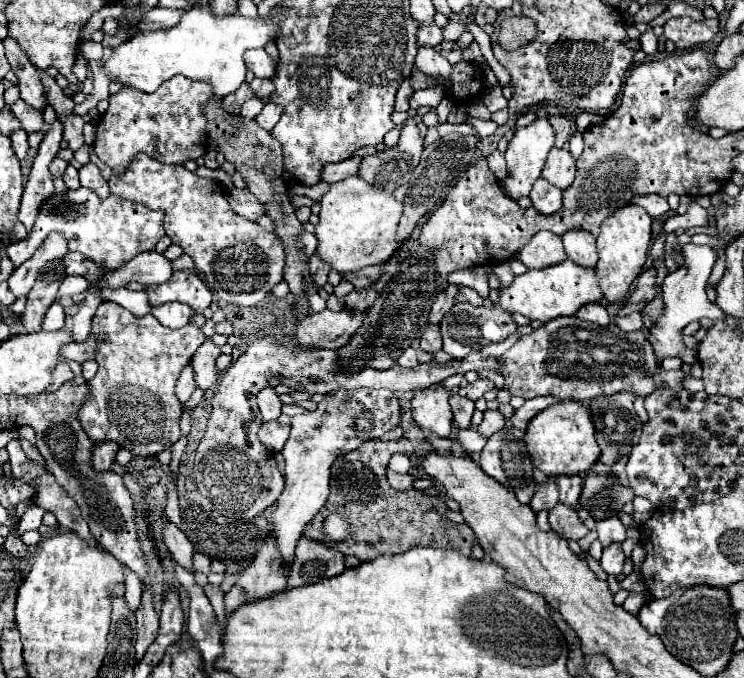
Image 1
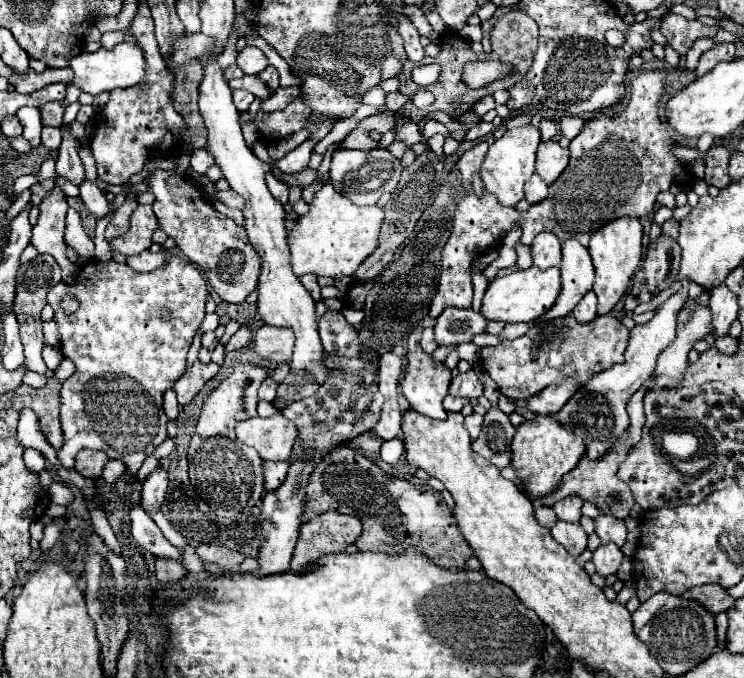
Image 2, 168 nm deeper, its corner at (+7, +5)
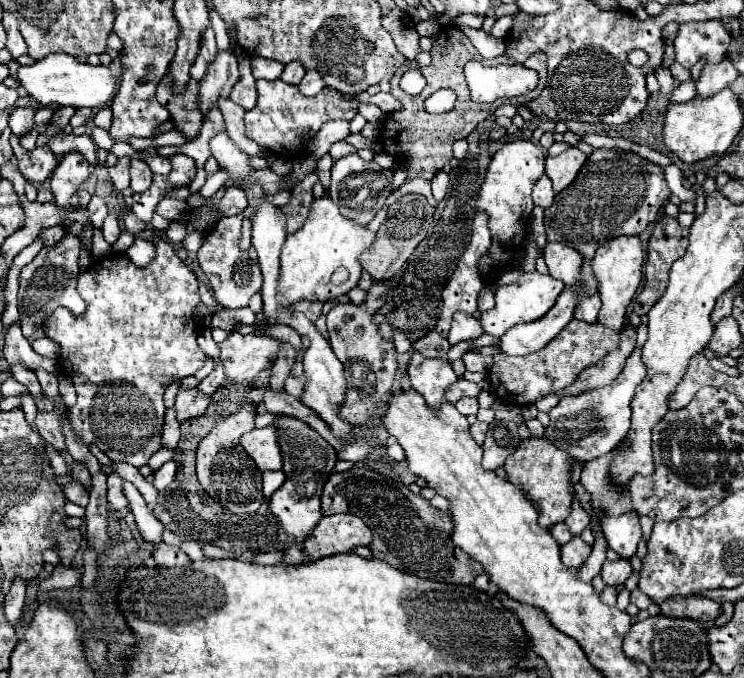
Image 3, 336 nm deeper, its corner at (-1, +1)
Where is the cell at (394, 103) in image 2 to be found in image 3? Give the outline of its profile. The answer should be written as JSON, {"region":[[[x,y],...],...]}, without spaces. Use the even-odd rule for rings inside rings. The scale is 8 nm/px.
{"region":[[[280,79],[256,81],[256,89],[258,89],[256,107],[244,114],[246,137],[256,141],[260,147],[272,151],[274,155],[280,155],[286,159],[302,157],[310,139],[320,131],[320,127],[326,121],[332,121],[332,119],[352,121],[354,115],[358,113],[358,103],[366,103],[366,105],[374,103],[384,113],[390,113],[394,107],[398,107],[398,101],[394,97],[390,97],[390,93],[382,93],[382,91],[376,95],[370,95],[366,91],[356,93],[356,95],[346,95],[332,87],[324,87],[318,95],[306,97],[300,93],[300,89],[296,85],[288,85]]]}

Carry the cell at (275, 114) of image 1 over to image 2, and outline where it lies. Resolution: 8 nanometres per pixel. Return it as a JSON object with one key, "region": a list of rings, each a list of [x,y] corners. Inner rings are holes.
{"region":[[[278,87],[268,99],[262,101],[262,111],[272,113],[286,109],[300,95],[300,87]]]}

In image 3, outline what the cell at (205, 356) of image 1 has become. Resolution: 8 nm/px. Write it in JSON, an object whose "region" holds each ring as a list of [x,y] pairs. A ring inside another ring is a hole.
{"region":[[[180,389],[176,395],[174,411],[176,411],[178,421],[182,423],[182,421],[190,421],[194,417],[204,415],[208,405],[210,405],[210,399],[202,397],[196,389]]]}

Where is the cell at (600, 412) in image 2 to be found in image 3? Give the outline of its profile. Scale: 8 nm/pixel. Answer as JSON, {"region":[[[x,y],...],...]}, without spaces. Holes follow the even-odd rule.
{"region":[[[636,349],[626,359],[624,369],[610,385],[580,393],[580,395],[572,395],[572,397],[562,397],[562,401],[548,413],[550,423],[548,423],[548,431],[544,433],[546,439],[550,439],[550,443],[564,449],[572,459],[582,461],[582,463],[598,459],[598,457],[610,453],[612,449],[616,449],[620,445],[620,441],[628,435],[630,401],[636,393],[638,383],[642,383],[642,379],[646,377],[644,369],[646,367],[642,367],[640,349]]]}

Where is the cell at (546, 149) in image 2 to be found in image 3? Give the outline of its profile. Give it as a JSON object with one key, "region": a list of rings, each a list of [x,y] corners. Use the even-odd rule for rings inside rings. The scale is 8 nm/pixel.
{"region":[[[568,149],[568,151],[560,153],[558,157],[546,159],[546,175],[552,179],[556,193],[566,189],[576,179],[576,175],[582,169],[582,165],[586,163],[586,159],[588,159],[588,155],[582,153],[580,149]]]}

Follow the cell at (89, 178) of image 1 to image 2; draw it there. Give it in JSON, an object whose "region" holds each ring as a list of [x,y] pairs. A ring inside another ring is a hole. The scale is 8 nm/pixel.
{"region":[[[88,179],[82,181],[80,199],[84,201],[84,205],[92,211],[92,215],[94,215],[96,219],[104,217],[104,215],[110,211],[110,203],[108,203],[104,191],[102,191],[96,183],[92,183],[92,181],[88,181]]]}

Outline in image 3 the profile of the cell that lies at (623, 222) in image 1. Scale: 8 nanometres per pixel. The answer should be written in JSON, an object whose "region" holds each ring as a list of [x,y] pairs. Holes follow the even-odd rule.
{"region":[[[618,237],[598,247],[592,259],[592,267],[594,267],[594,277],[598,281],[598,295],[602,299],[602,309],[598,315],[600,325],[610,327],[614,331],[624,329],[626,309],[642,283],[642,265],[644,265],[644,251],[640,237]]]}

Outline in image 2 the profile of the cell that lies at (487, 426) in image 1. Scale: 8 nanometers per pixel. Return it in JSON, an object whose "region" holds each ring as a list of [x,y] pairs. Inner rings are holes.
{"region":[[[472,413],[472,415],[466,417],[464,425],[466,425],[466,429],[470,431],[470,437],[472,437],[472,439],[478,439],[480,429],[482,429],[482,421],[484,421],[484,417],[478,415],[478,413]]]}

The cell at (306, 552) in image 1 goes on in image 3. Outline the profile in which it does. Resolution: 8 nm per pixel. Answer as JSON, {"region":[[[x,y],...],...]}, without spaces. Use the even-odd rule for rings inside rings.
{"region":[[[342,513],[322,517],[302,547],[308,551],[310,561],[316,561],[338,553],[348,553],[352,547],[370,543],[372,533],[368,525],[352,513]]]}

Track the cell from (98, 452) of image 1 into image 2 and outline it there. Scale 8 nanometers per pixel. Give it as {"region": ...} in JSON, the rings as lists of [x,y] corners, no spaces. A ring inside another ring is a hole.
{"region":[[[82,449],[76,455],[76,471],[84,477],[90,479],[98,479],[102,475],[102,469],[108,461],[108,455],[104,451],[96,451],[96,449]]]}

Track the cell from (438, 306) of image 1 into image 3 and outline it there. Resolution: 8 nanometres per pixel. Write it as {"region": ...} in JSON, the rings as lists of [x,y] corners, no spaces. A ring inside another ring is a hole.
{"region":[[[414,353],[408,365],[408,375],[412,387],[426,399],[426,403],[434,409],[444,401],[444,391],[452,385],[458,375],[454,373],[450,361],[446,359],[428,359],[420,353]]]}

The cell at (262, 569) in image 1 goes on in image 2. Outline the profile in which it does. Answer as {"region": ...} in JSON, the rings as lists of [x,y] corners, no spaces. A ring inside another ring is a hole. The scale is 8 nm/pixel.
{"region":[[[290,463],[290,471],[286,477],[286,483],[282,483],[282,487],[278,487],[278,491],[268,491],[264,501],[262,501],[262,533],[264,533],[264,541],[260,545],[260,553],[256,557],[258,561],[258,571],[256,575],[266,577],[266,575],[276,575],[276,573],[286,573],[290,569],[290,559],[292,559],[292,551],[298,539],[298,531],[300,531],[300,513],[302,507],[306,503],[306,483],[310,479],[314,467],[310,467],[310,471],[306,471],[306,467],[298,467],[298,463]]]}

